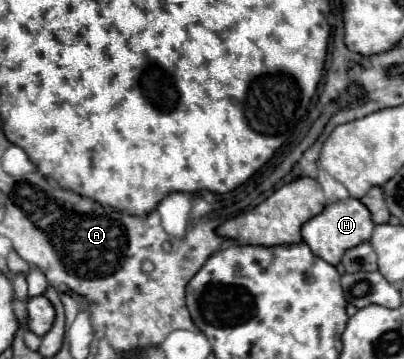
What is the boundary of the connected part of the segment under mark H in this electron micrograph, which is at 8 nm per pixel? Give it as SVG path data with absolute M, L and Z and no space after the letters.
M348 198L348 200L344 200L344 202L326 206L318 216L310 218L310 220L302 226L302 240L310 246L310 250L312 250L318 258L322 258L322 260L326 260L328 264L336 266L336 264L342 260L342 256L344 256L346 250L350 250L350 248L354 248L354 246L370 240L372 228L374 228L374 224L372 224L372 220L370 220L368 208L366 208L360 200Z

